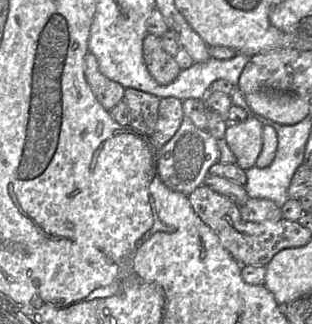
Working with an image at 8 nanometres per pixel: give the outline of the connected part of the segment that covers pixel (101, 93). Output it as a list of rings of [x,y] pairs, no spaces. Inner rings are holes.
[[[90,52],[85,55],[85,76],[97,100],[106,110],[111,111],[124,100],[126,88],[108,79],[100,71],[97,58]]]

